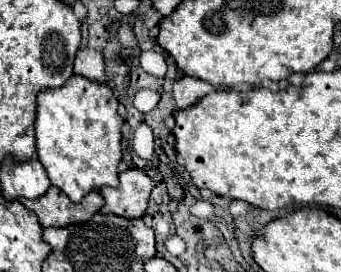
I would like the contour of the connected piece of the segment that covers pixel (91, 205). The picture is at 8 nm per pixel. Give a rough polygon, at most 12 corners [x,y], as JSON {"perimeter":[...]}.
{"perimeter":[[58,188],[20,202],[42,226],[90,220],[104,204],[98,190],[74,202]]}

